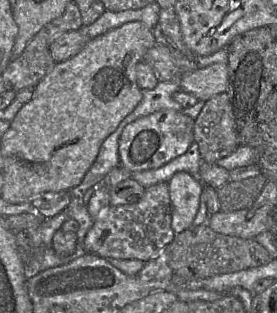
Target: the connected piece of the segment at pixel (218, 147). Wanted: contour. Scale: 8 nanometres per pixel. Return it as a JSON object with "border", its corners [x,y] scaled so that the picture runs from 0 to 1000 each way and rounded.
{"border":[[[819,294],[740,323],[726,358],[700,383],[697,435],[729,518],[755,524],[819,502],[866,466]]]}

